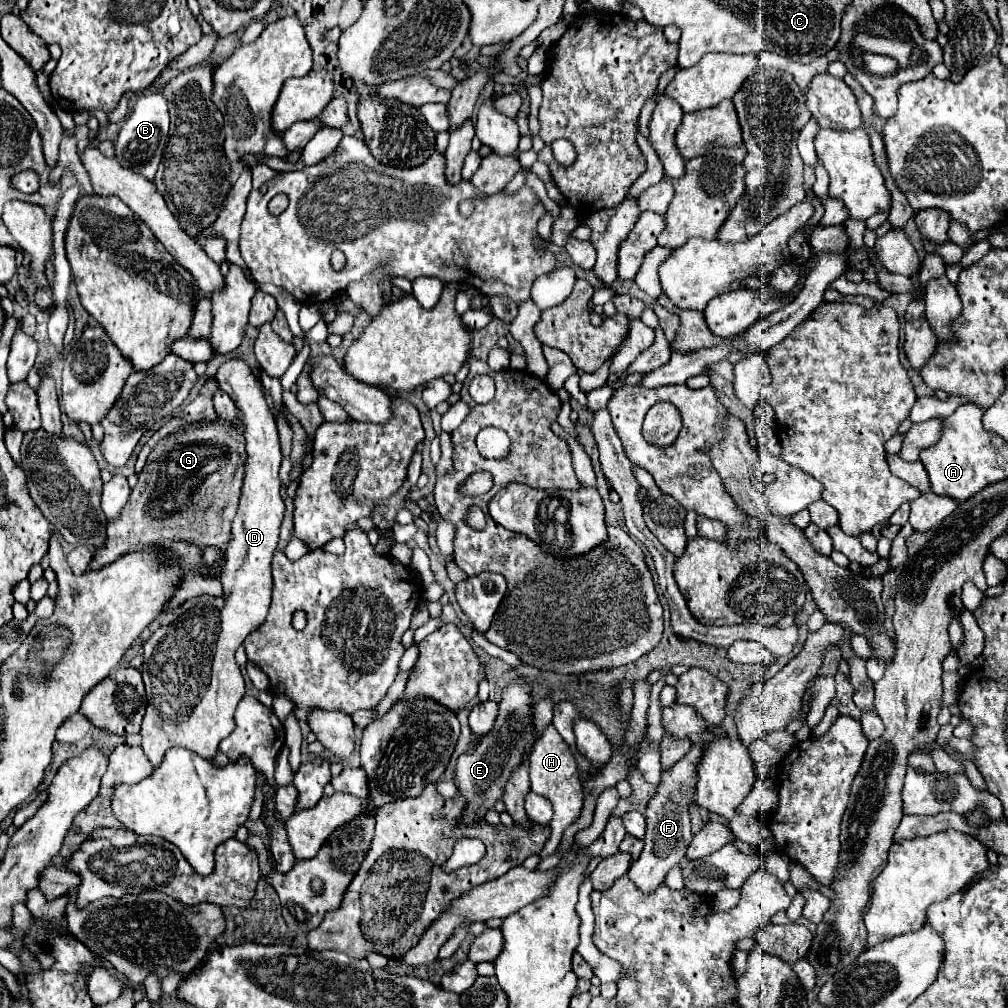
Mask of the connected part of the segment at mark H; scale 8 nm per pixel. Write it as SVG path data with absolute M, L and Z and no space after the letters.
M548 726L542 732L542 736L538 738L538 742L534 744L534 748L530 752L530 782L532 782L532 790L536 794L544 794L554 806L554 818L550 824L552 834L550 834L550 840L546 842L544 850L540 852L540 856L548 856L558 848L562 832L580 818L582 804L584 804L584 788L580 784L582 776L580 776L580 770L572 756L572 750L564 744L562 736L552 726Z

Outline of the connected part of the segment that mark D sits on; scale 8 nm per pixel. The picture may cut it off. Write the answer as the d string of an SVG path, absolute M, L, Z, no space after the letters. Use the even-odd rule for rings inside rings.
M234 358L234 360L224 362L218 368L216 382L236 402L236 406L242 412L248 462L246 462L246 474L244 474L244 486L242 486L238 512L236 512L234 524L232 524L232 540L226 548L226 564L220 572L220 580L222 580L222 588L224 588L222 596L210 598L208 602L198 602L188 612L184 612L180 618L176 618L172 624L160 626L144 642L144 654L142 654L144 662L140 666L140 672L142 672L144 684L146 684L148 708L146 708L146 716L144 716L140 734L142 734L142 748L154 766L160 766L166 750L170 750L174 746L182 746L186 750L192 750L192 752L200 754L202 758L212 758L218 750L220 740L224 740L234 730L234 710L236 710L240 698L244 696L244 678L242 678L240 666L234 660L234 652L244 642L244 638L264 622L268 608L270 608L270 598L272 598L270 564L272 564L272 556L276 552L281 522L285 514L285 504L280 495L279 472L282 450L280 450L278 430L276 430L272 414L266 406L262 384L254 378L250 366L244 360Z

